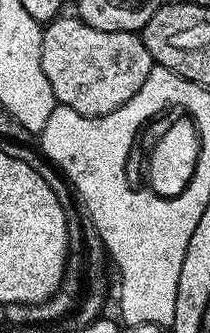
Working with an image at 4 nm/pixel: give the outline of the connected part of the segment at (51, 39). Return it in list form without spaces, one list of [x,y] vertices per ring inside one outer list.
[[[57,16],[47,23],[42,36],[42,72],[54,88],[57,103],[87,118],[122,108],[146,84],[154,65],[143,37],[136,32],[98,31],[77,16],[64,17]]]

